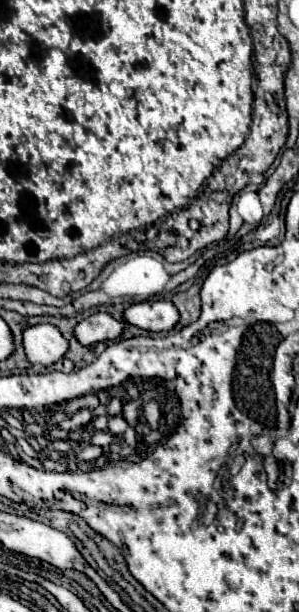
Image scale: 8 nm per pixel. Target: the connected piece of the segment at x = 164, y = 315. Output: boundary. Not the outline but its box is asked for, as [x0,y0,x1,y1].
[125,299,179,331]

